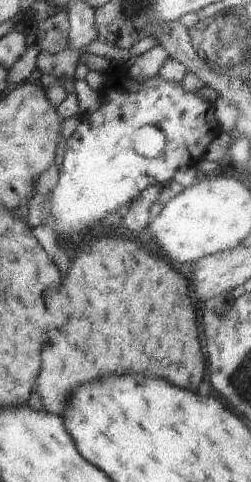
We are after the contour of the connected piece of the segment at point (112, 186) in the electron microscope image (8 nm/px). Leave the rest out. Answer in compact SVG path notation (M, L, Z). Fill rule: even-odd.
M157 75L137 86L138 90L134 92L122 86L112 88L104 97L104 102L98 104L98 108L83 115L81 123L66 140L64 158L59 168L60 180L50 192L50 200L48 200L50 214L44 222L44 226L52 230L56 238L60 238L60 242L68 242L68 238L76 238L76 234L88 234L92 226L96 226L108 214L116 212L118 206L124 206L124 204L129 206L132 200L138 198L140 192L146 190L148 186L152 184L163 186L165 182L172 180L180 166L198 167L201 160L205 158L208 142L212 142L212 138L220 134L220 130L212 130L212 126L208 126L208 110L212 110L212 106L208 106L210 102L204 102L203 97L196 98L196 96L200 97L196 93L184 94L187 92L182 90L180 83L172 83ZM155 124L164 132L164 150L153 158L148 158L135 150L133 141L138 130Z

